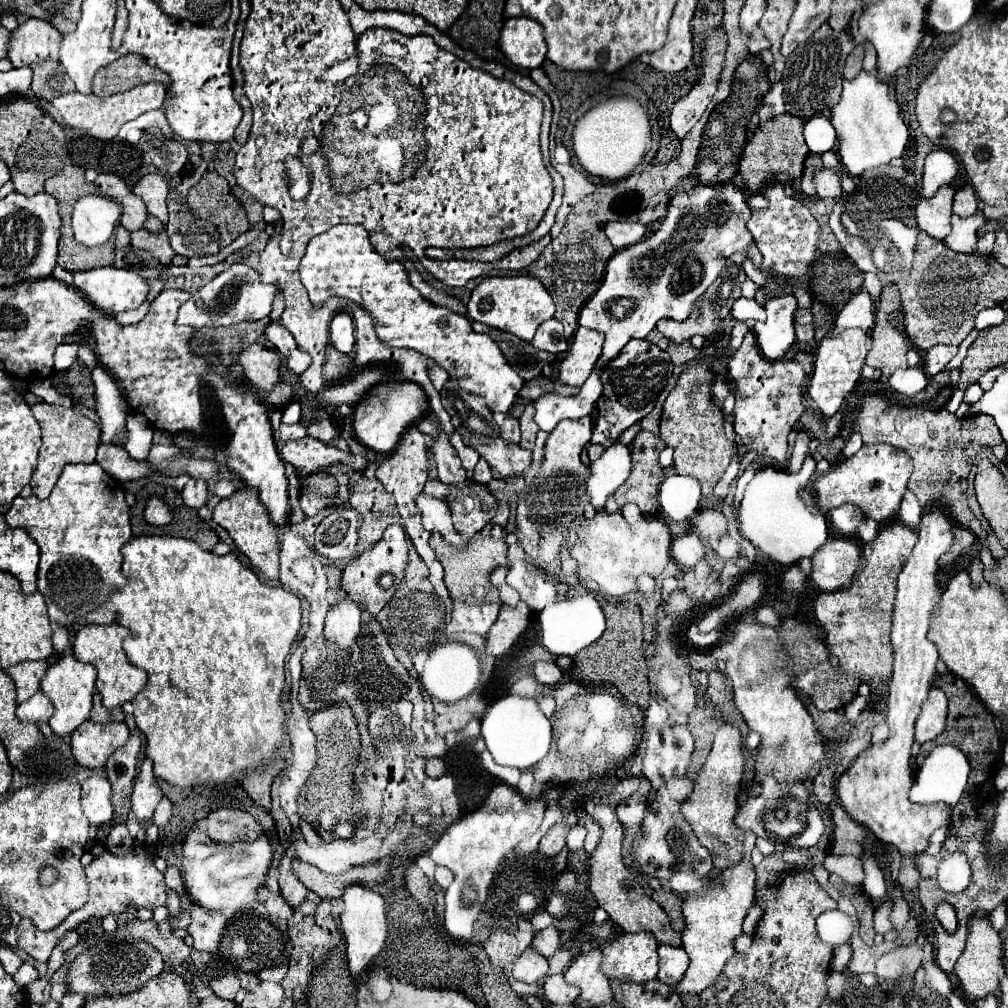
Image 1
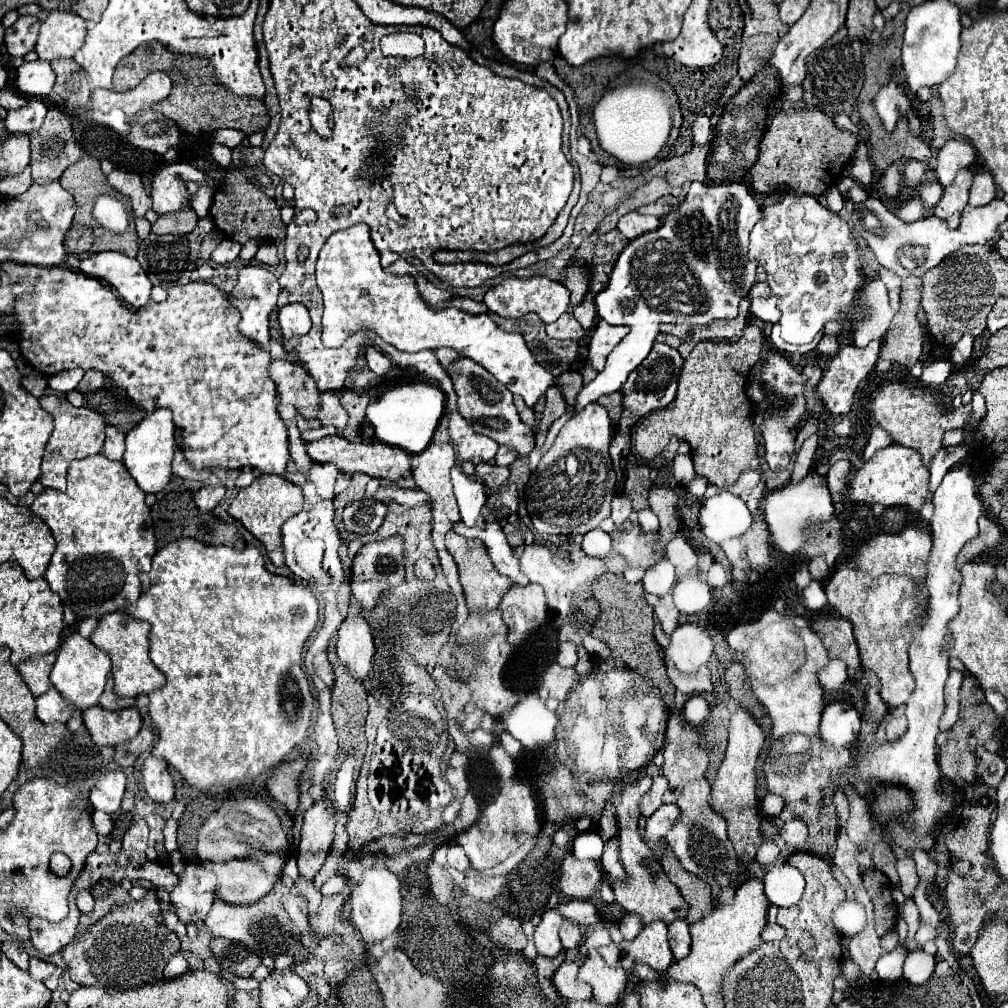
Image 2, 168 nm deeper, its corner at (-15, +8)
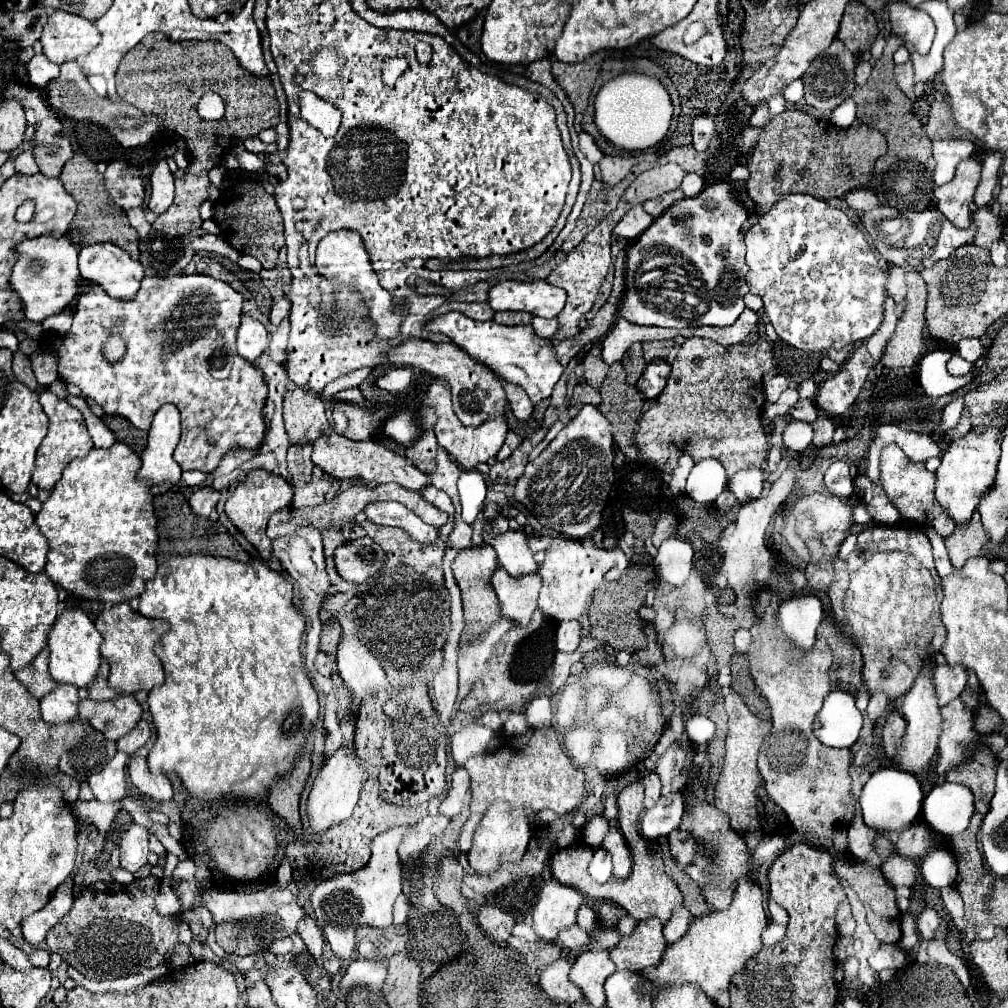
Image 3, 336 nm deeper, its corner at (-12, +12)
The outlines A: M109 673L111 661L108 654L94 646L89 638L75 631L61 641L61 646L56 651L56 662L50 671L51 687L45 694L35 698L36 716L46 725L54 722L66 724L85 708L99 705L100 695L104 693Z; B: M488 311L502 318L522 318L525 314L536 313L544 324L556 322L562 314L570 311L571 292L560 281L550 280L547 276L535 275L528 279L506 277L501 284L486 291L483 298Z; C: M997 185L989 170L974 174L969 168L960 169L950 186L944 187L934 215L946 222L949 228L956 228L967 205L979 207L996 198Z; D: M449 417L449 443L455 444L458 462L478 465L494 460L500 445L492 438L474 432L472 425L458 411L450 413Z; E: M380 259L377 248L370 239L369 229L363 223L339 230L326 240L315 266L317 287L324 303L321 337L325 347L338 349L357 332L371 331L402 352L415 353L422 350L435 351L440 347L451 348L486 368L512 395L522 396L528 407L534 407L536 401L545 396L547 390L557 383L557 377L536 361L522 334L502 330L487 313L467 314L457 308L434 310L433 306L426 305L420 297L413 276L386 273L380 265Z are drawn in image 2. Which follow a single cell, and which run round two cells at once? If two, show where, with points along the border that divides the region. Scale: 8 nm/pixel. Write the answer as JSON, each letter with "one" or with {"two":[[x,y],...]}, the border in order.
{"A":{"two":[[51,685],[65,698],[78,712]]},"B":"one","C":{"two":[[975,174],[968,192],[968,204]]},"D":"one","E":"one"}

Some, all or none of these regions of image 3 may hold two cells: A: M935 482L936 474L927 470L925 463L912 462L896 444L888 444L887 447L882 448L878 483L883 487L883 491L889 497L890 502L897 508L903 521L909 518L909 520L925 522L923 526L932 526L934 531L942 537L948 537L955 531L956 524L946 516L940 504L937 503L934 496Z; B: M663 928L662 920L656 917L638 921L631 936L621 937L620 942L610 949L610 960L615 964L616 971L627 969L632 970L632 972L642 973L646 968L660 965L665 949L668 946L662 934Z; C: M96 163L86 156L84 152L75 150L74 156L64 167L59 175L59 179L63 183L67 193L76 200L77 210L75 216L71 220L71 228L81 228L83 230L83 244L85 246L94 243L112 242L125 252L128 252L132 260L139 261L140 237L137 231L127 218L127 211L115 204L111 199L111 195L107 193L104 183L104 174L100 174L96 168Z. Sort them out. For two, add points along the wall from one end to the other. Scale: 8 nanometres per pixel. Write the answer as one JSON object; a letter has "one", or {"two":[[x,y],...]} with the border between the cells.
{"A":"one","B":"one","C":"one"}

